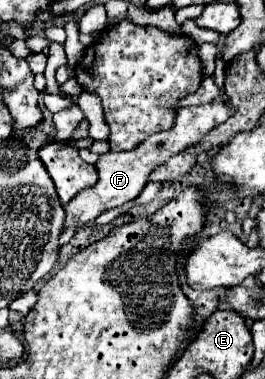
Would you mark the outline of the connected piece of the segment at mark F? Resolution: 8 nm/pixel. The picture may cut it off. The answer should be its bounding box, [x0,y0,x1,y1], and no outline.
[65,104,233,228]

